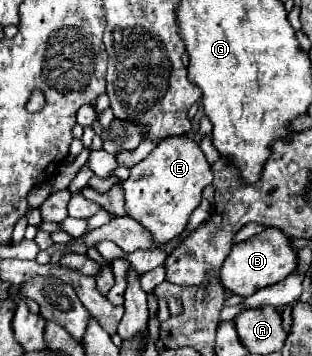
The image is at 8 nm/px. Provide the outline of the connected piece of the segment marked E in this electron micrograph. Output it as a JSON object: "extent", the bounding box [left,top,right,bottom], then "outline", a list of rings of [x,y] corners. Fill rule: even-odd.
{"extent":[121,134,213,244],"outline":[[[183,134],[163,138],[145,160],[131,168],[131,176],[121,186],[125,190],[127,214],[143,224],[157,244],[163,244],[185,230],[191,212],[201,202],[203,188],[211,182],[213,172],[205,154],[193,138]]]}

